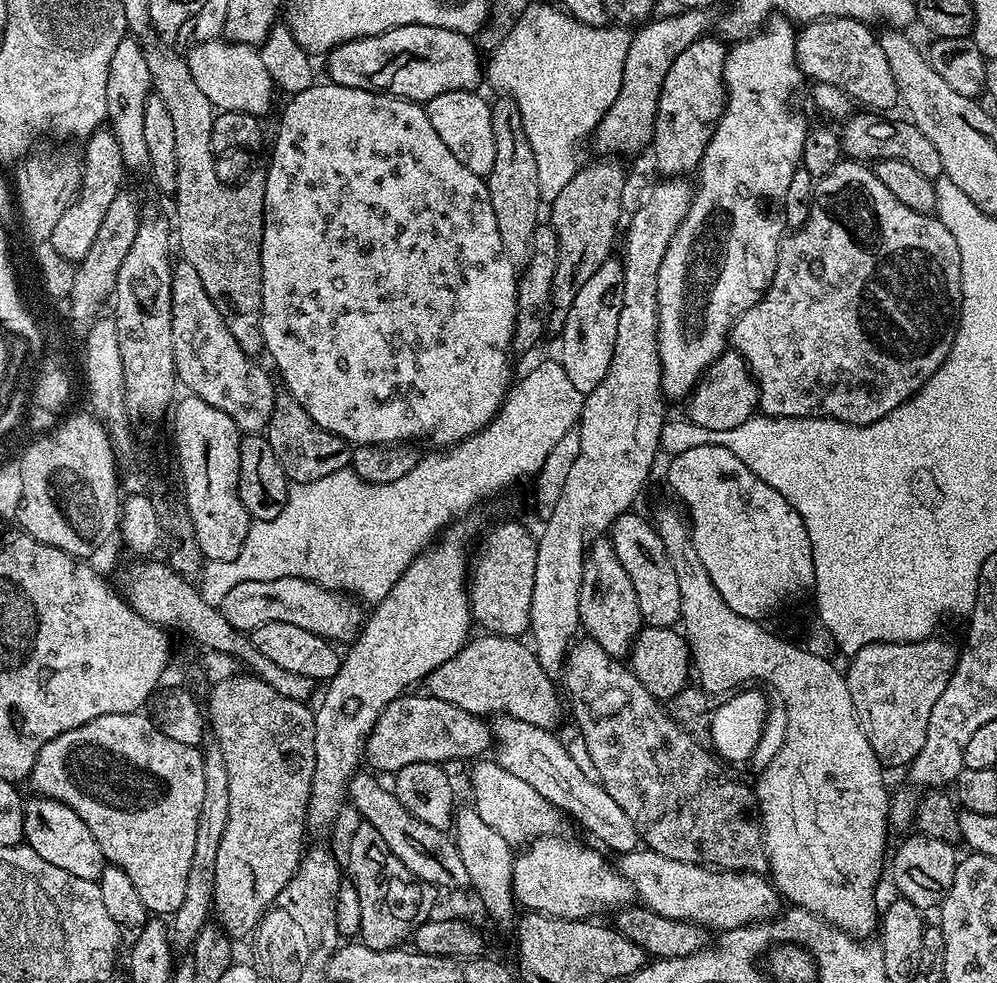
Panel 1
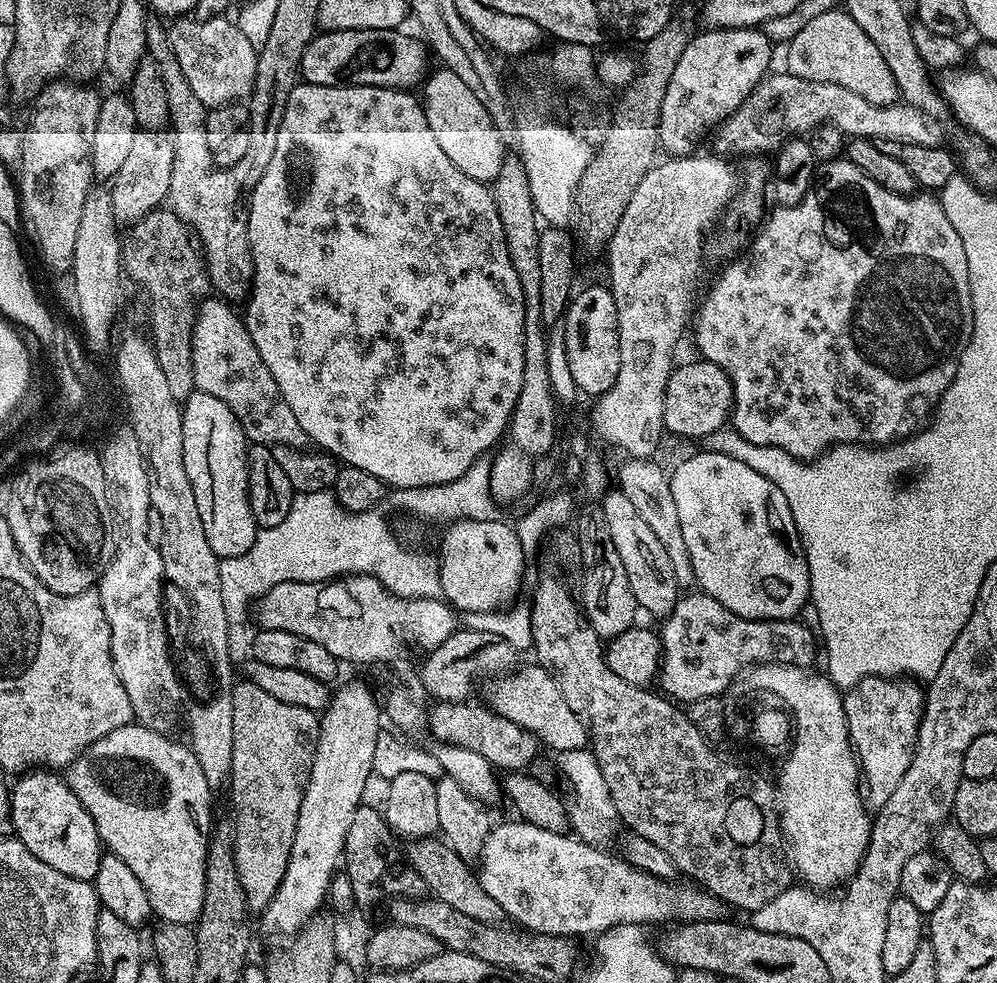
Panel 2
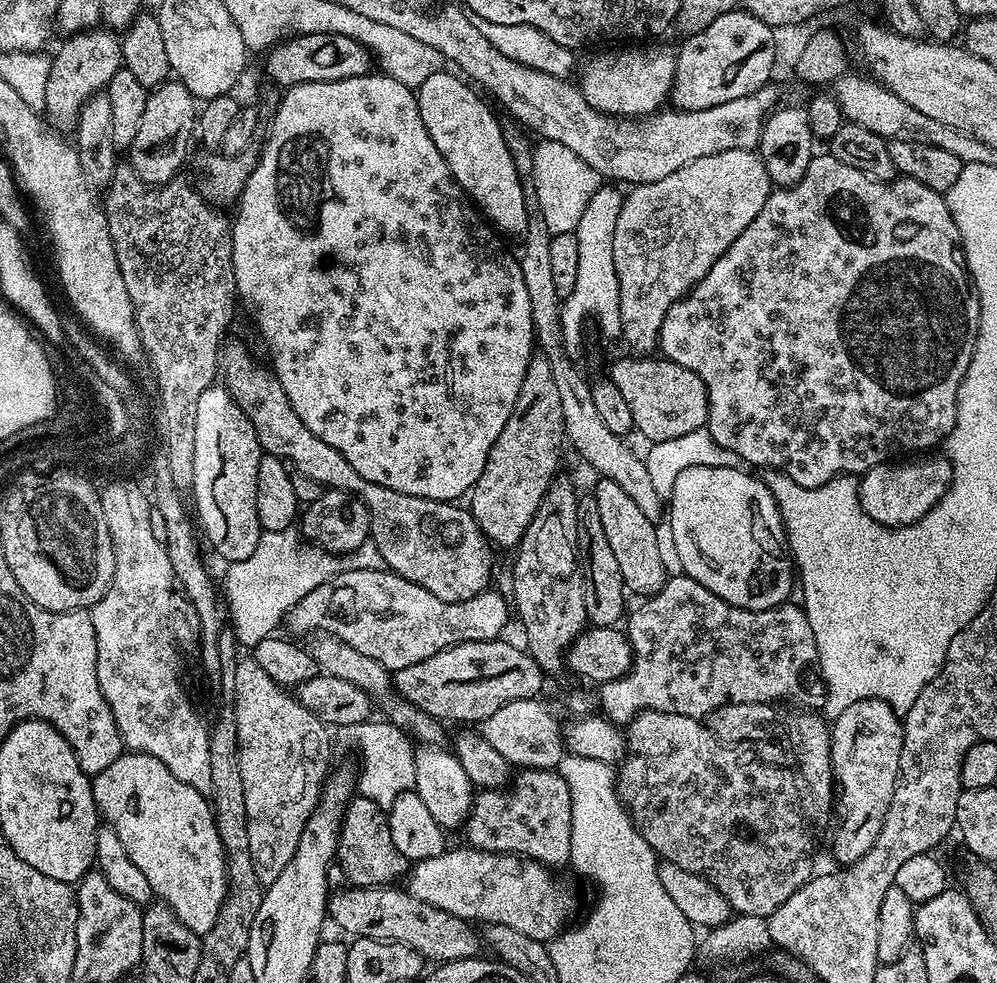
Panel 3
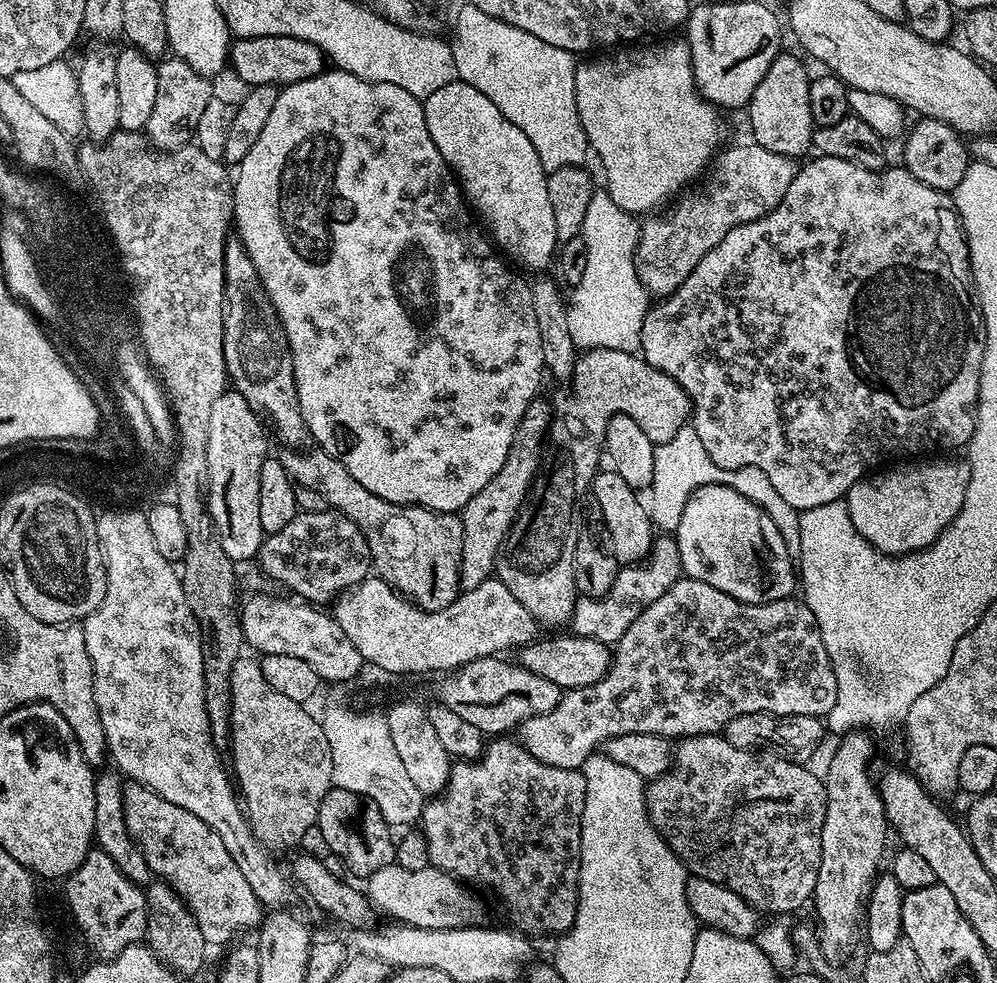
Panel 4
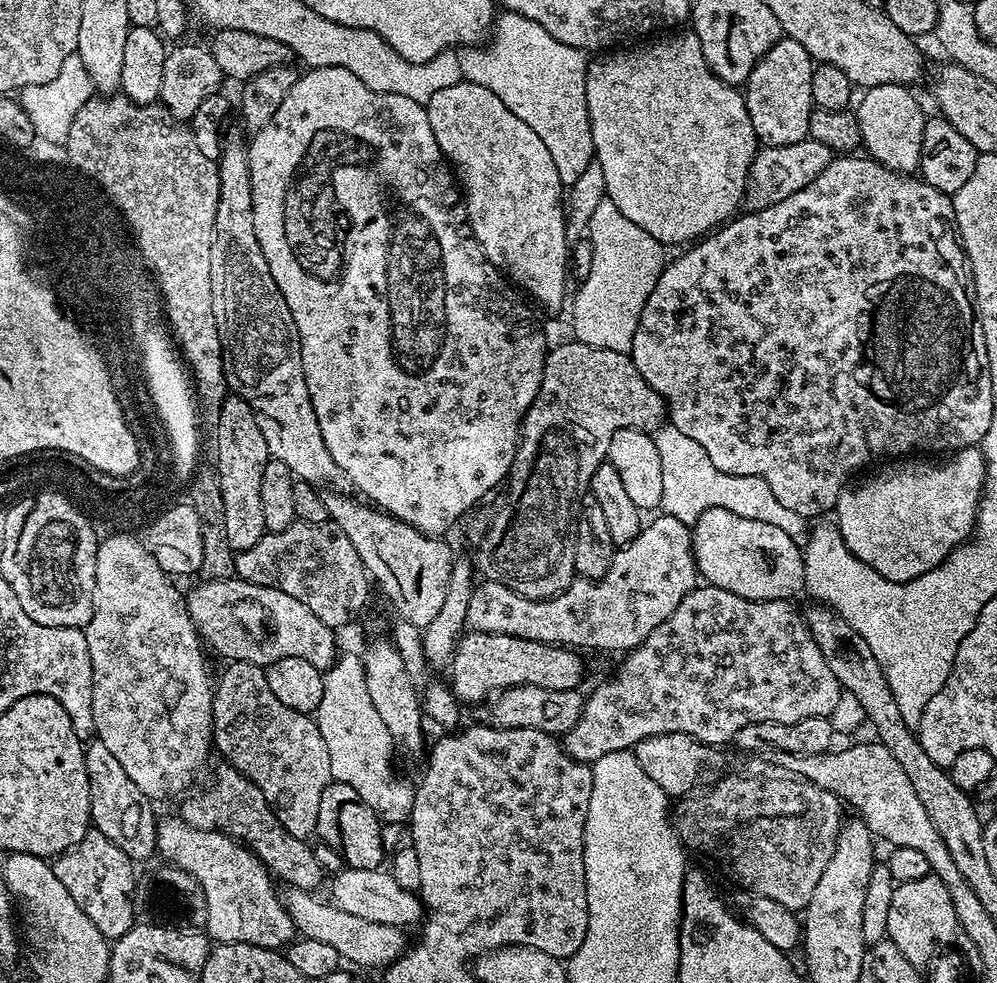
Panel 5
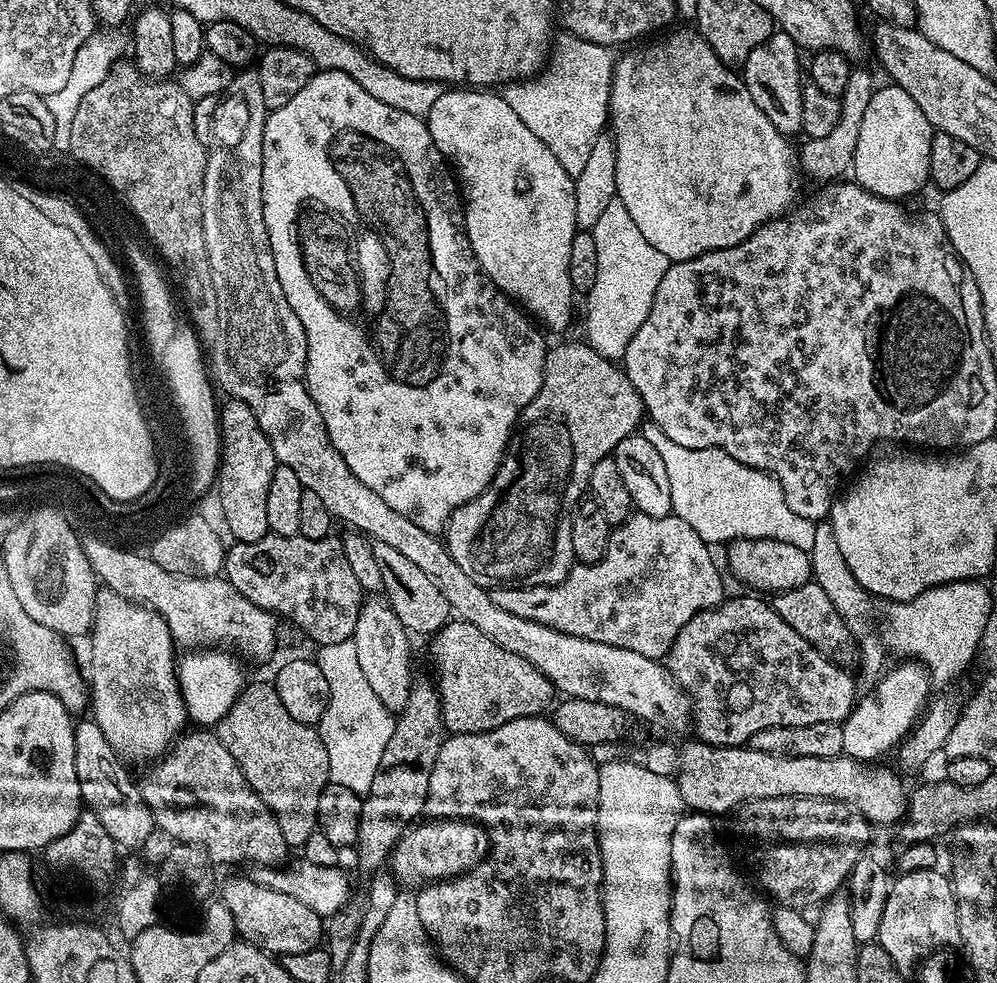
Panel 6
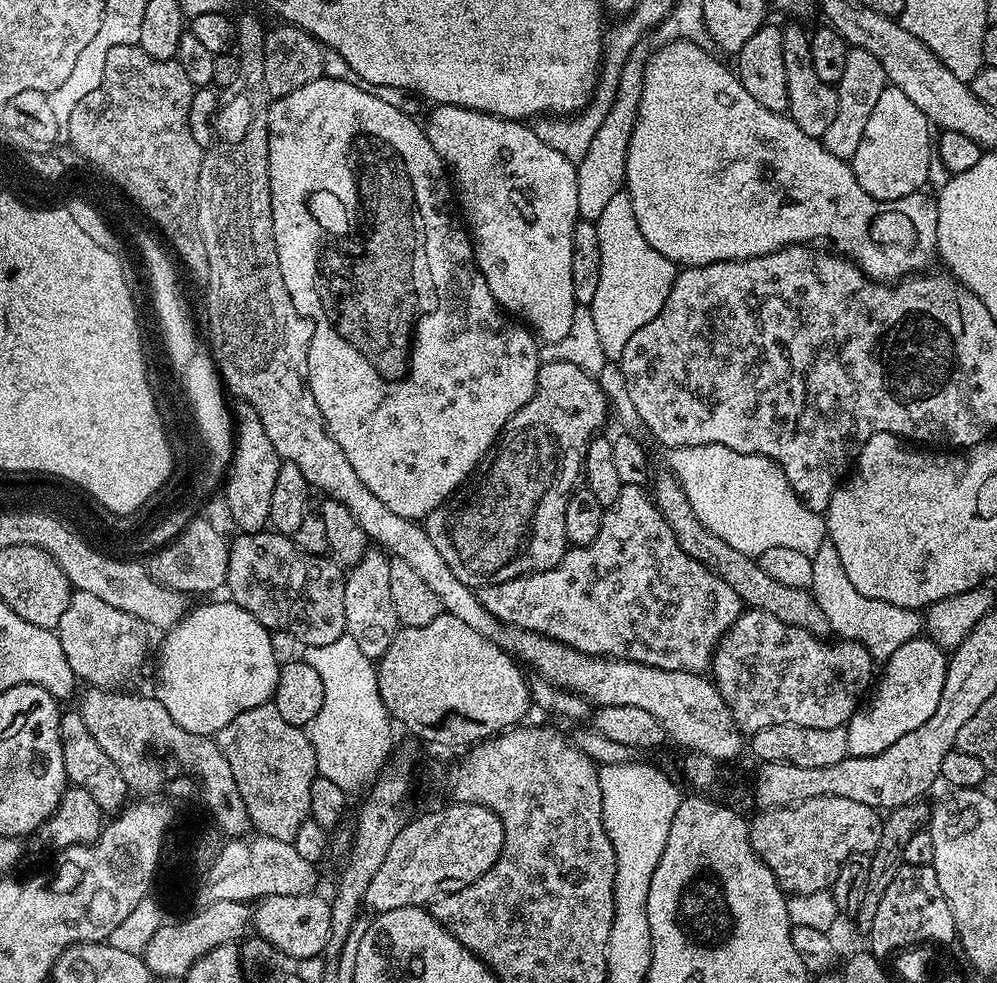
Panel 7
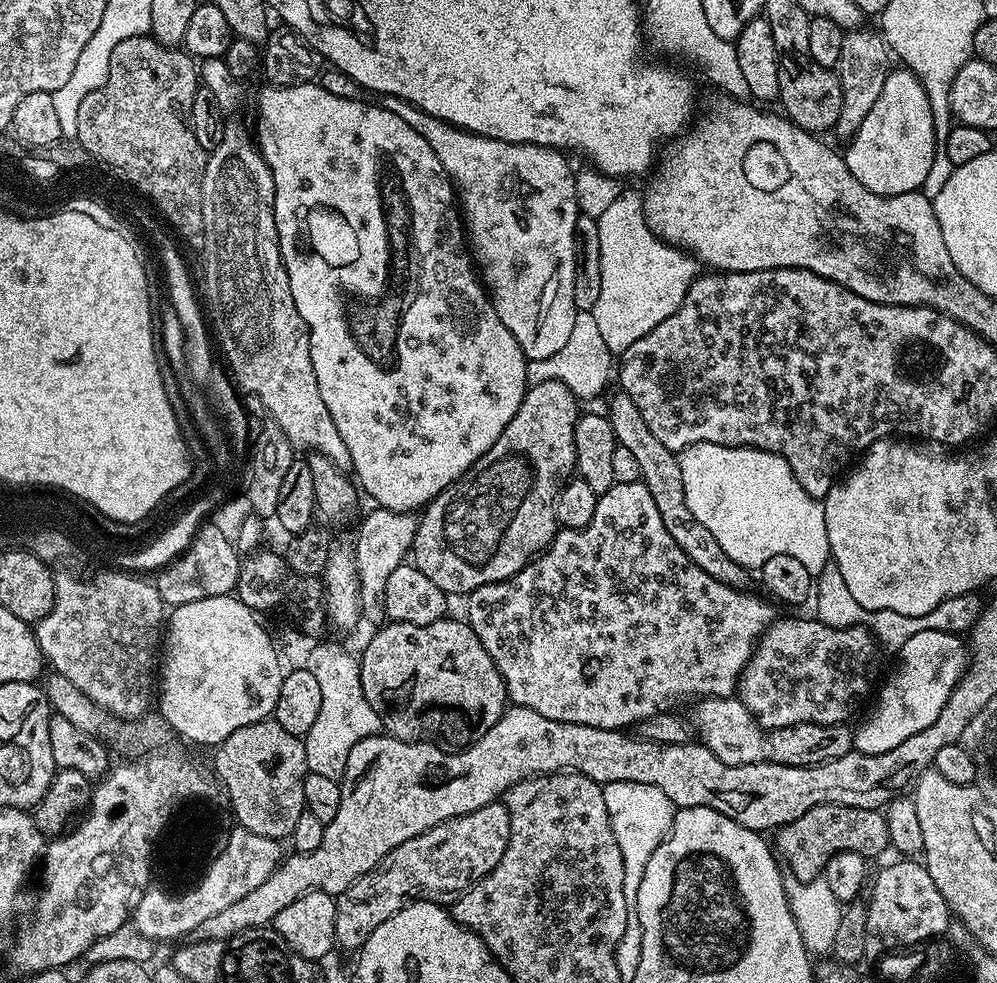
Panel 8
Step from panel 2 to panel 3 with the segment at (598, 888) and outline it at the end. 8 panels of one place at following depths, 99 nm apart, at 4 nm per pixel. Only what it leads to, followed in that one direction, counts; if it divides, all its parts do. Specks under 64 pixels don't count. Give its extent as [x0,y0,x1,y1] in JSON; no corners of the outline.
[406,847,576,942]

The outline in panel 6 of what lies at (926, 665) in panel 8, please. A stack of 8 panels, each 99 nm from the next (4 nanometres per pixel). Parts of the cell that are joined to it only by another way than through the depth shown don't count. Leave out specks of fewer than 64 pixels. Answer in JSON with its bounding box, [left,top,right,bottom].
[842,662,929,762]

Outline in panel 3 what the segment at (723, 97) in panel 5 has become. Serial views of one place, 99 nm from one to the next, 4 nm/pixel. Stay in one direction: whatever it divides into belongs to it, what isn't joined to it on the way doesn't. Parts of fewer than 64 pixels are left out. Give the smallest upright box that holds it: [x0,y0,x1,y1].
[578,46,676,118]

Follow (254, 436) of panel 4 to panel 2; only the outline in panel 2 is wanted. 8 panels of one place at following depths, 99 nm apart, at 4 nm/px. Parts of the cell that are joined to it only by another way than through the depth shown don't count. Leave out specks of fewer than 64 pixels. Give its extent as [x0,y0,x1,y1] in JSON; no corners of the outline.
[182,391,258,558]

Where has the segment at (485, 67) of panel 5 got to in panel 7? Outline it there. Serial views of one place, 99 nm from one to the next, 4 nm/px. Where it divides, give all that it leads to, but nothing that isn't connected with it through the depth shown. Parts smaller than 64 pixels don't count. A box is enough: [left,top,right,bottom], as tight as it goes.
[534,12,646,162]

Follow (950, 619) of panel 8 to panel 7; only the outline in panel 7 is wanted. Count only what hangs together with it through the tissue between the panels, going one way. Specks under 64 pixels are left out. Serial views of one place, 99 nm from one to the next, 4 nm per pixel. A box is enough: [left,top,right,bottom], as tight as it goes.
[811,539,924,662]

